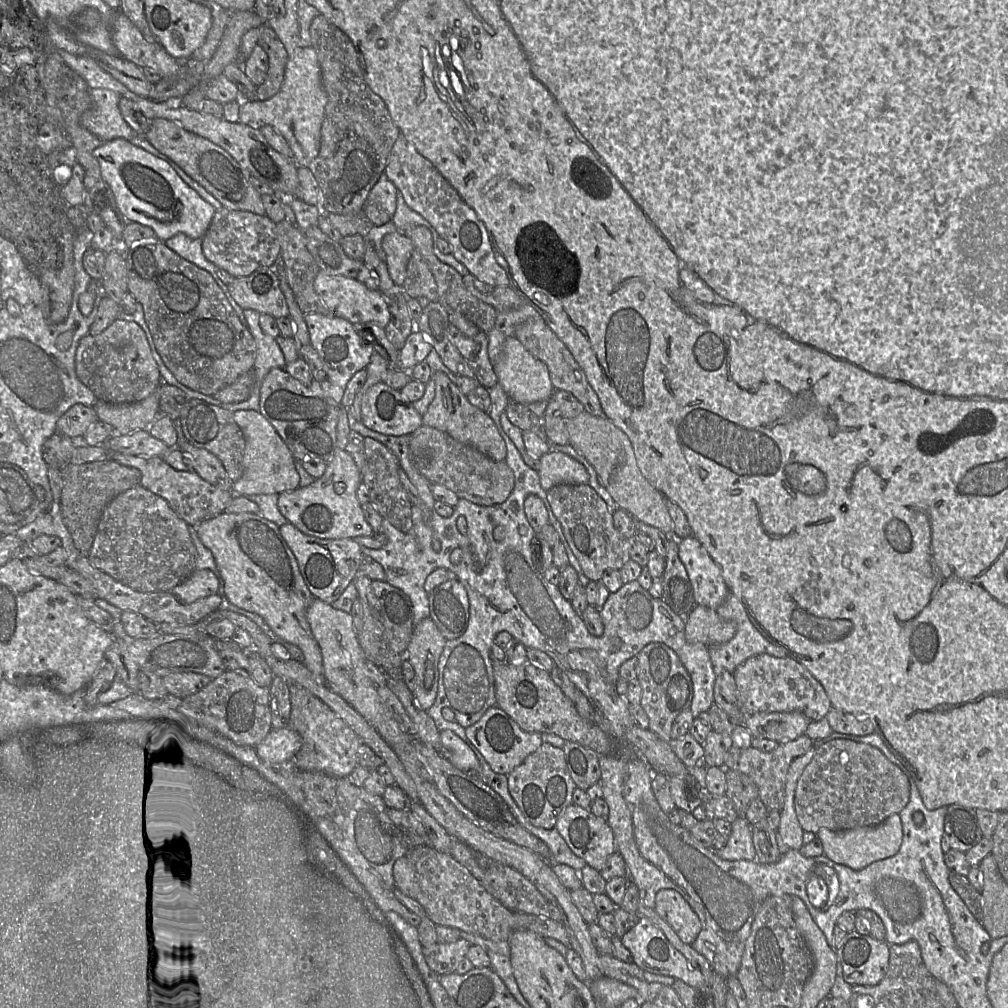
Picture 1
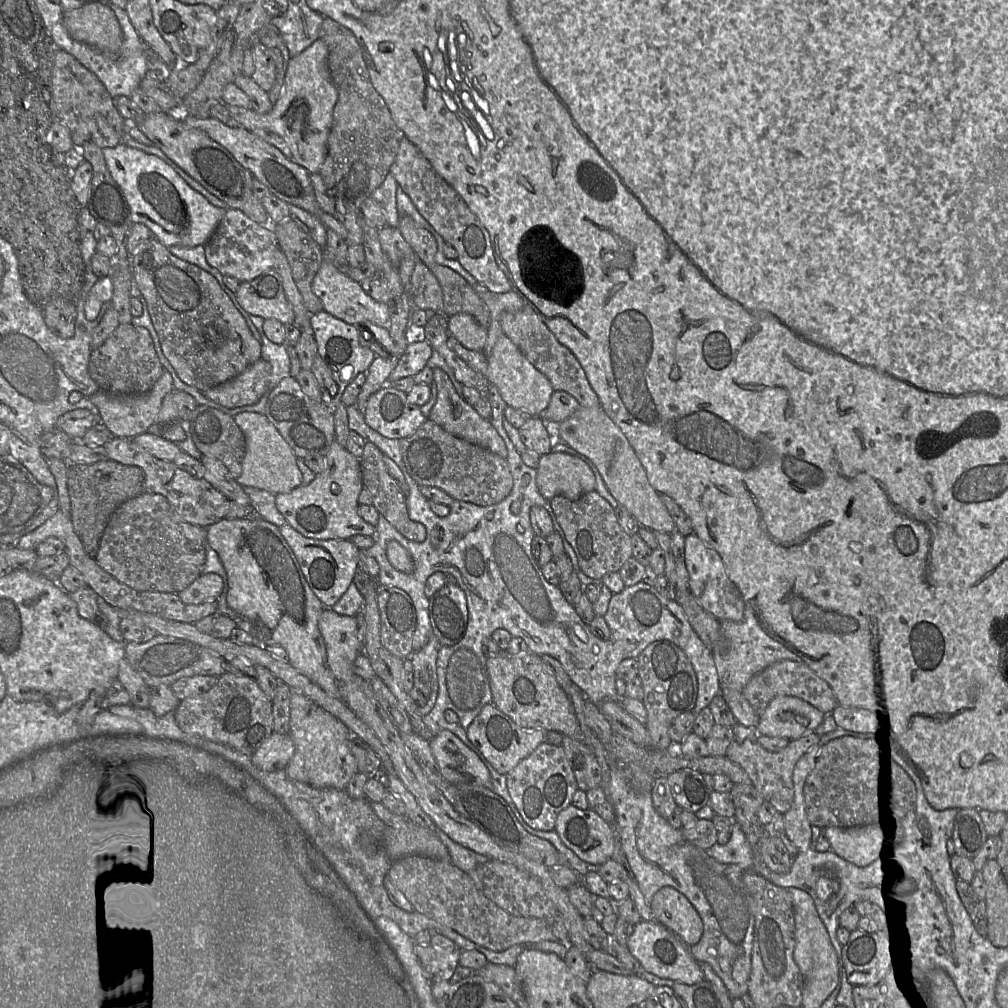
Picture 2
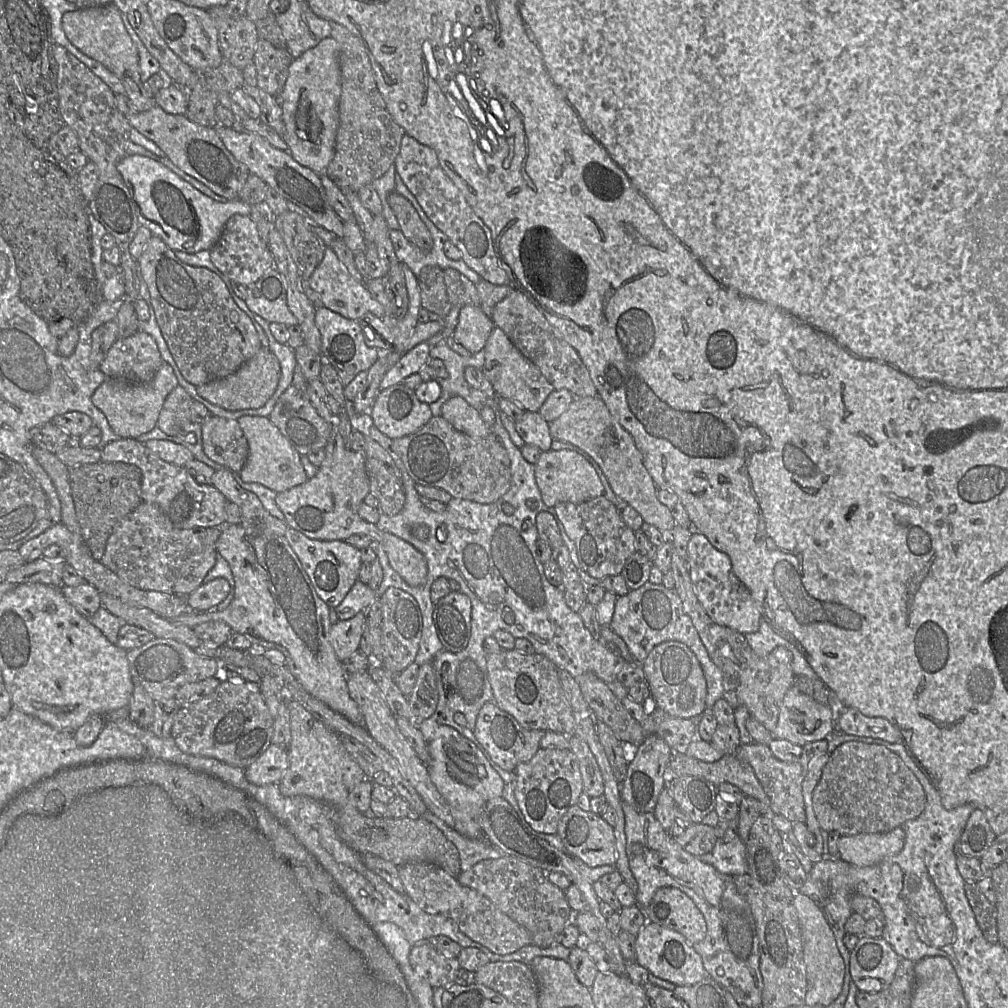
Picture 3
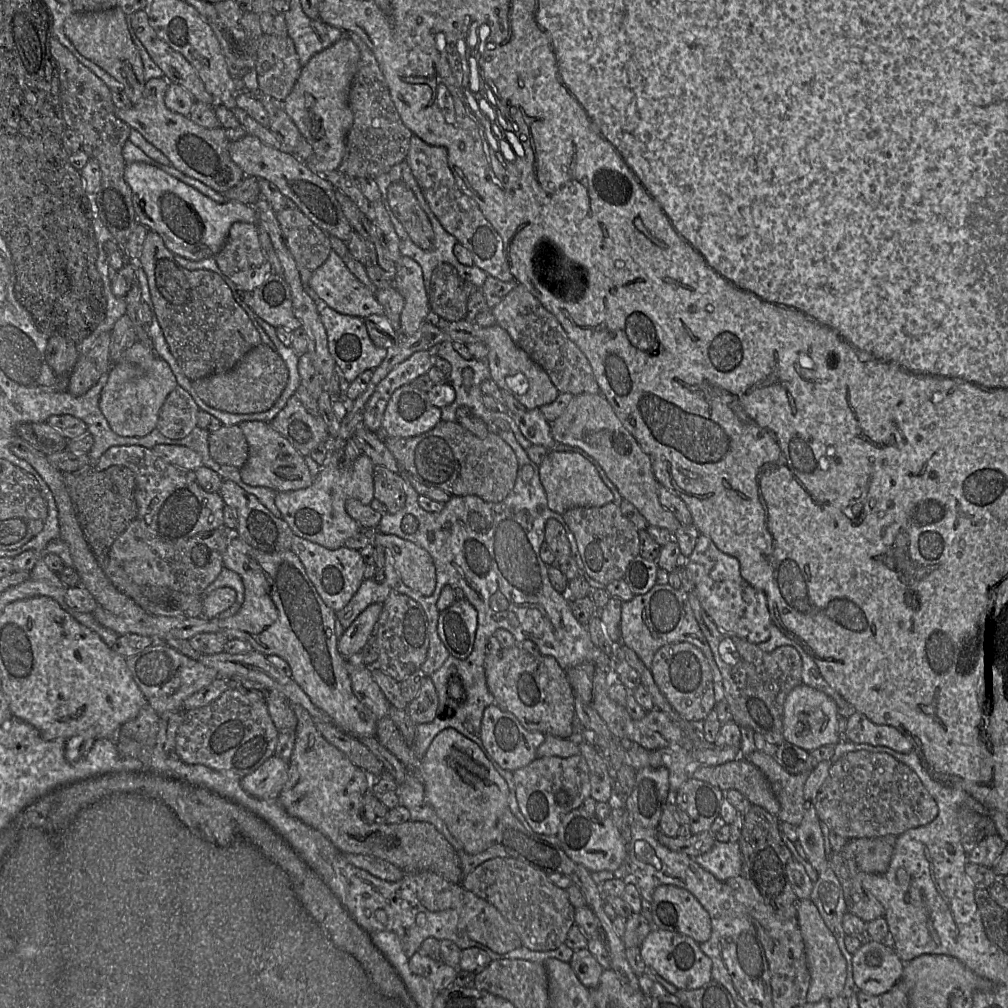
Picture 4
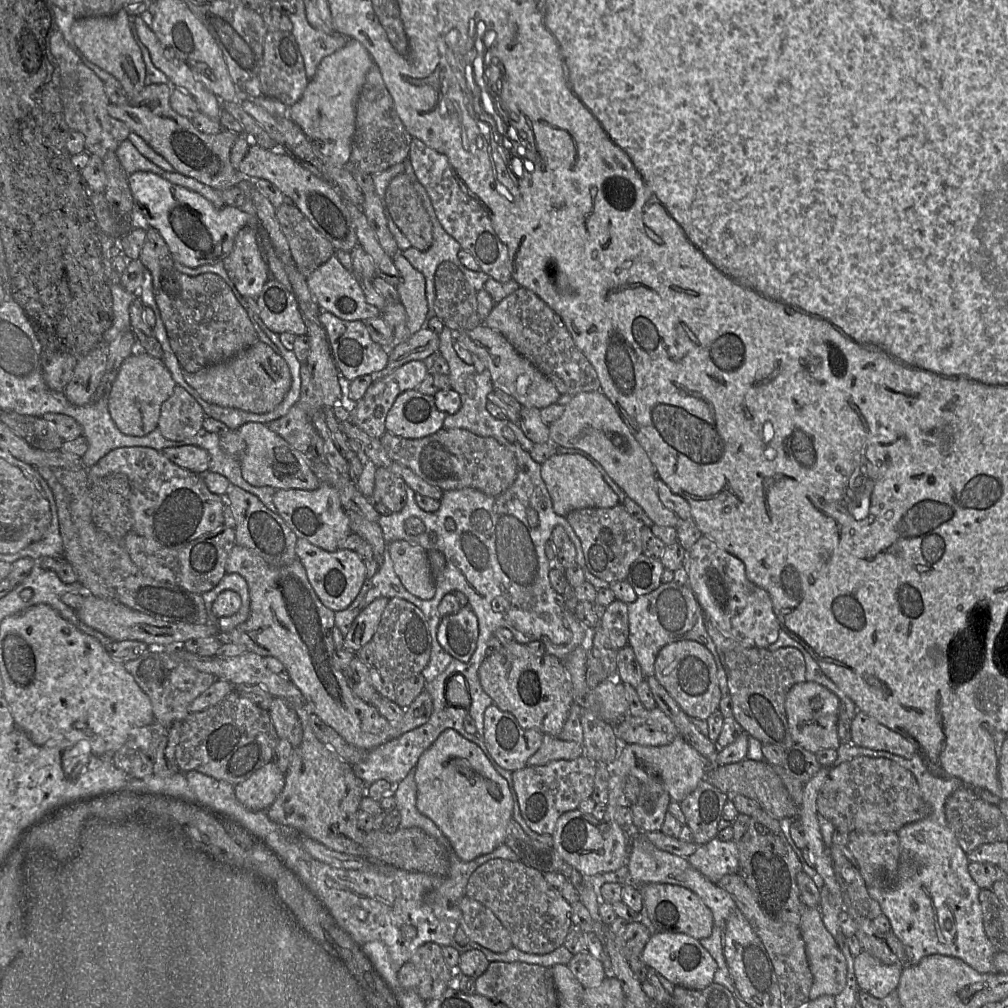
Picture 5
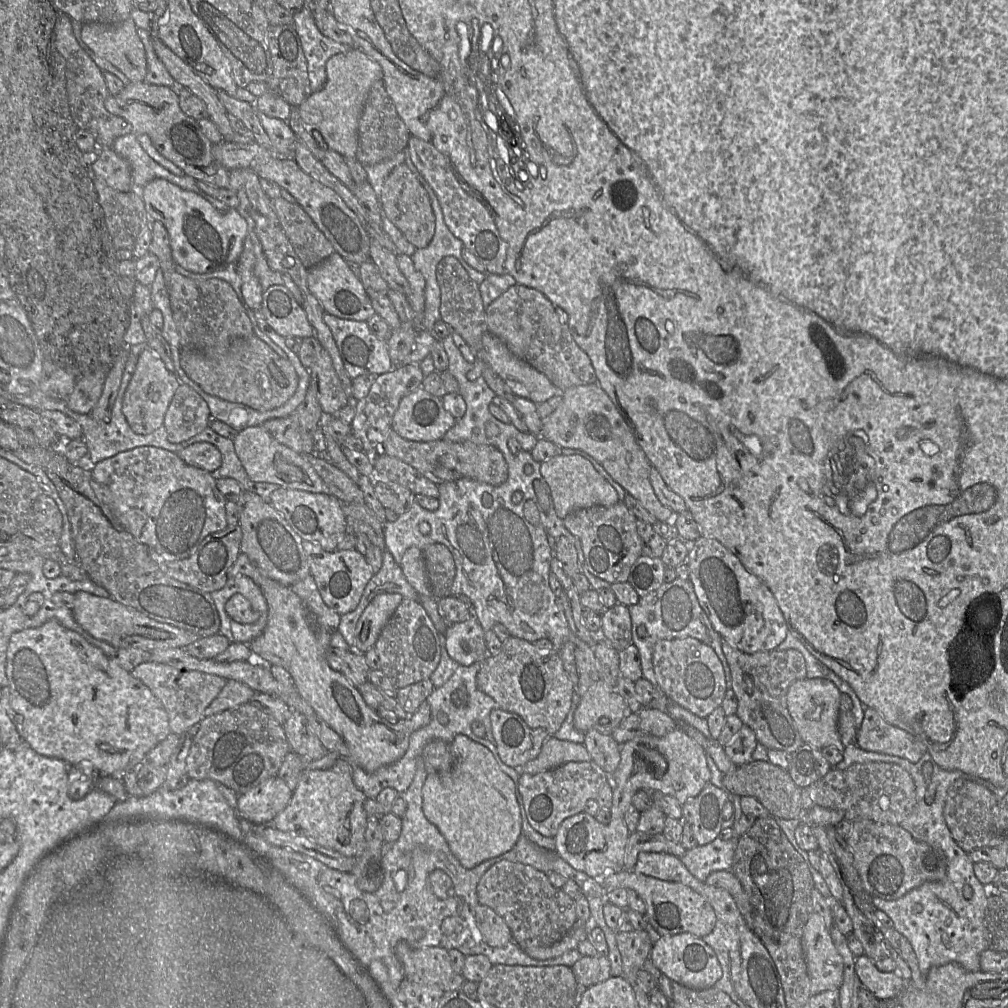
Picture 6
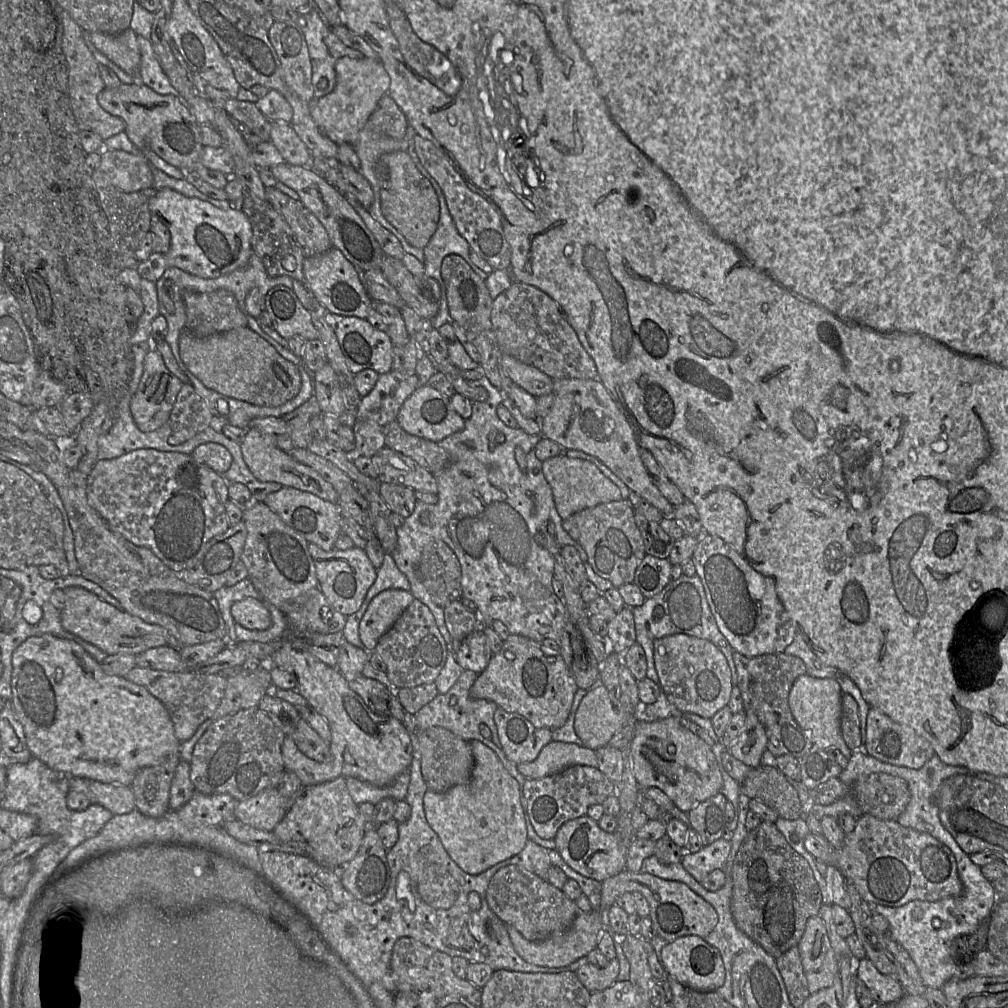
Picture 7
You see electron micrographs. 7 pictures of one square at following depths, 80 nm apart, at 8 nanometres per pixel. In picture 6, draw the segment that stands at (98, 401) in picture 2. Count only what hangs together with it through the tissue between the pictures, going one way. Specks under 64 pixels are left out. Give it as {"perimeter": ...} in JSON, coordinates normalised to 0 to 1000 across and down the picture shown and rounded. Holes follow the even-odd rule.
{"perimeter":[[[149,345],[140,349],[121,399],[121,409],[133,430],[146,432],[162,422],[163,412],[178,382],[175,372],[165,366]]]}

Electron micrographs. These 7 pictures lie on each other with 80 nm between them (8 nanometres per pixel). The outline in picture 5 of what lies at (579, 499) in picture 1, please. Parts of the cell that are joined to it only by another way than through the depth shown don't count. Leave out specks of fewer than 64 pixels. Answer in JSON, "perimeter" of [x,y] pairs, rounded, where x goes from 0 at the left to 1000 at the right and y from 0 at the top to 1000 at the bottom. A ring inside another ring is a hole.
{"perimeter":[[[616,499],[606,504],[571,505],[563,509],[561,514],[576,538],[584,567],[603,578],[621,575],[626,561],[637,550],[636,525],[639,521],[628,514]]]}

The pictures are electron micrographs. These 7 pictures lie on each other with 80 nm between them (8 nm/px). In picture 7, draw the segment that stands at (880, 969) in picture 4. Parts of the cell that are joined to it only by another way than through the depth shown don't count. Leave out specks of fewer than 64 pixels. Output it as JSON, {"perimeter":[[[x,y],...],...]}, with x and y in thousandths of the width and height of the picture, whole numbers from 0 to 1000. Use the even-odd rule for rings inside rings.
{"perimeter":[[[860,949],[853,951],[850,969],[868,986],[873,996],[882,996],[894,991],[899,983],[887,969],[874,965]]]}

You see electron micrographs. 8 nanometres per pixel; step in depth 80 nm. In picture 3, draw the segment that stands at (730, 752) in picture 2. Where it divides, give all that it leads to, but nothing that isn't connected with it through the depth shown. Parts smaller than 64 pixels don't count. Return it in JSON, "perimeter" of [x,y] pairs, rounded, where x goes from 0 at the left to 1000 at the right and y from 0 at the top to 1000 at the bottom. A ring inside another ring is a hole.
{"perimeter":[[[820,734],[801,737],[796,741],[794,752],[781,757],[771,753],[761,739],[753,737],[734,738],[728,746],[733,753],[741,756],[764,794],[764,802],[769,809],[775,809],[786,816],[798,815],[800,813],[796,777],[801,768],[802,758],[807,752],[818,748],[821,744]]]}

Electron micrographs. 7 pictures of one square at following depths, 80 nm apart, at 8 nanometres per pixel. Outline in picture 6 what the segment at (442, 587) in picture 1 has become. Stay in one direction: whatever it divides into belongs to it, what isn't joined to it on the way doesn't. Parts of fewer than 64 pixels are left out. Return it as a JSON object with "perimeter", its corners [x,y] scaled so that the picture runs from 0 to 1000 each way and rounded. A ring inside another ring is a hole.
{"perimeter":[[[470,610],[462,616],[444,620],[440,630],[444,649],[457,661],[480,656],[484,651],[480,625]]]}

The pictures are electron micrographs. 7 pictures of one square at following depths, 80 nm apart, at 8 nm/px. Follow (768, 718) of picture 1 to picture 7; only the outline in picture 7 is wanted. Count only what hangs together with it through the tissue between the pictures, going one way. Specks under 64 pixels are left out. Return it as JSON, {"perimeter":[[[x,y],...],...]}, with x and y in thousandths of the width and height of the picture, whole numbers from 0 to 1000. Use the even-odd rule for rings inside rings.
{"perimeter":[[[798,669],[787,678],[782,697],[787,711],[800,726],[805,728],[805,734],[810,742],[813,744],[831,743],[842,753],[845,745],[834,728],[835,688],[830,675]]]}

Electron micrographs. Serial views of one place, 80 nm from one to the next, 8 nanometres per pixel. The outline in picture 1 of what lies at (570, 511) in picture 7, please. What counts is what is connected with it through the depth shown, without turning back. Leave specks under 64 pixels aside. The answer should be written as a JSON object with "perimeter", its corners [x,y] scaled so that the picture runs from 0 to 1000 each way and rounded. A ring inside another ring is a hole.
{"perimeter":[[[545,447],[536,454],[534,467],[536,481],[544,487],[554,480],[583,480],[580,463],[567,453],[553,447]]]}

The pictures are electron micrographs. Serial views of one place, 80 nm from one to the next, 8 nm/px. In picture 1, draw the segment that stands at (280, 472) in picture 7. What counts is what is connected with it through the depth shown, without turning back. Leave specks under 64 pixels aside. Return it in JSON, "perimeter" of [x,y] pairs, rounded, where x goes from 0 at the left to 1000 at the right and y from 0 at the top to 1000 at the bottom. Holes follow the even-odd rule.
{"perimeter":[[[236,407],[231,416],[243,435],[241,470],[230,481],[232,491],[278,490],[298,483],[298,473],[293,464],[293,455],[273,425],[257,409]]]}

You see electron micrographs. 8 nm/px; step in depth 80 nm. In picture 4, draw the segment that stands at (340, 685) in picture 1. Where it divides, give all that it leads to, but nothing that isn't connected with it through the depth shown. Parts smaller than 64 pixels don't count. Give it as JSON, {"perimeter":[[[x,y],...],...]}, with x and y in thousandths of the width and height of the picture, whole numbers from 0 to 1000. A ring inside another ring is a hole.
{"perimeter":[[[380,598],[366,600],[335,633],[339,651],[357,647],[369,630],[380,604]]]}

